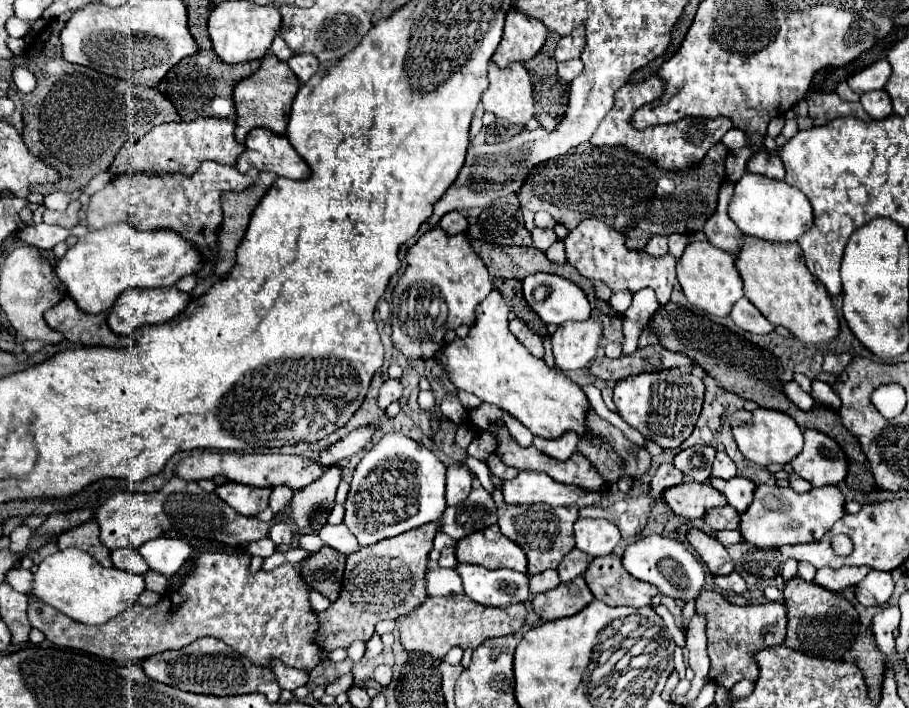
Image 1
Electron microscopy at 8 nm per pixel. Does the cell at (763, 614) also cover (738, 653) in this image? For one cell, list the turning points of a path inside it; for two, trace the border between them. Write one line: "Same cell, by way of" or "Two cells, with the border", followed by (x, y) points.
Same cell, by way of (752, 634)

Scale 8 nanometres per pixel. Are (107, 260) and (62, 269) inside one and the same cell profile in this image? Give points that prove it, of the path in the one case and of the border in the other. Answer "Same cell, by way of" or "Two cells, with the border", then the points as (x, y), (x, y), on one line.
Same cell, by way of (83, 275)

